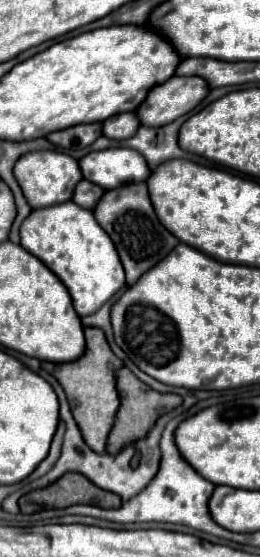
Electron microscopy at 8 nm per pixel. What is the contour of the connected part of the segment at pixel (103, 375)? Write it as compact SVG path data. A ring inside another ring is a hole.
M84 327L86 337L86 351L82 357L70 363L54 363L48 365L50 373L58 379L58 383L64 387L70 411L82 431L82 437L86 445L90 445L96 453L106 451L106 435L110 433L110 423L114 423L114 415L118 411L118 393L116 393L116 377L114 371L122 367L124 363L112 353L102 329L96 327Z

